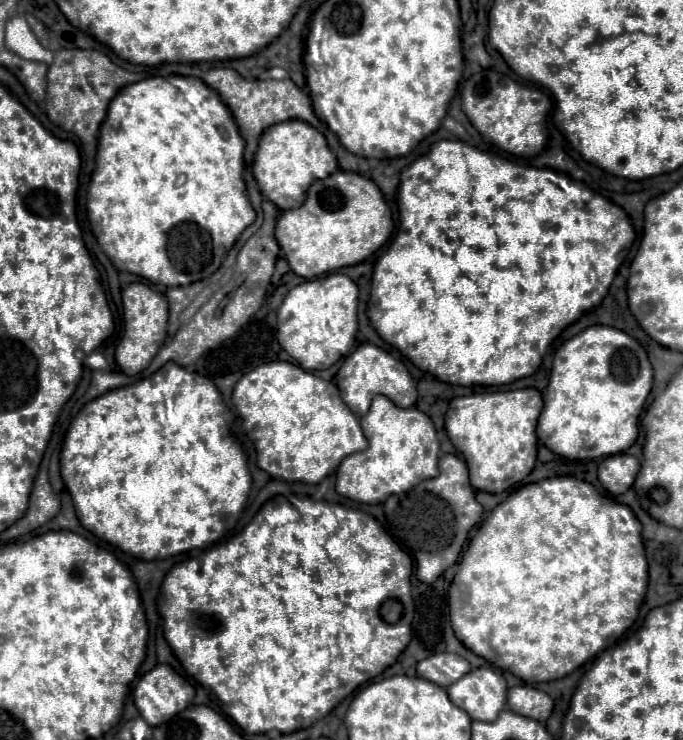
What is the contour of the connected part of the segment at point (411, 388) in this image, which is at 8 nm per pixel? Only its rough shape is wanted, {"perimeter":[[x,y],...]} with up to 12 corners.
{"perimeter":[[359,345],[335,381],[355,415],[375,395],[397,407],[417,401],[415,383],[397,357]]}

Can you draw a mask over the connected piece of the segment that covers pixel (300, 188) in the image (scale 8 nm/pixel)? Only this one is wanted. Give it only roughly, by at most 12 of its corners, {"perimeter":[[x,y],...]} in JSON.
{"perimeter":[[305,121],[269,127],[253,175],[279,209],[337,171]]}

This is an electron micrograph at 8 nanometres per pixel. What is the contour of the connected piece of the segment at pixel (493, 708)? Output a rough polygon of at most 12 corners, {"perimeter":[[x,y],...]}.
{"perimeter":[[489,667],[453,683],[449,699],[477,721],[495,721],[507,681]]}

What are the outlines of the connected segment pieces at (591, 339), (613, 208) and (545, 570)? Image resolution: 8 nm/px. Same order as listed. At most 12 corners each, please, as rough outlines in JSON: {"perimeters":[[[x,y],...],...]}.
{"perimeters":[[[587,327],[555,353],[538,440],[567,459],[623,453],[653,367]],[[439,141],[401,171],[369,319],[453,385],[533,375],[627,213]],[[575,477],[511,493],[451,583],[457,639],[561,679],[637,619],[641,523]]]}

